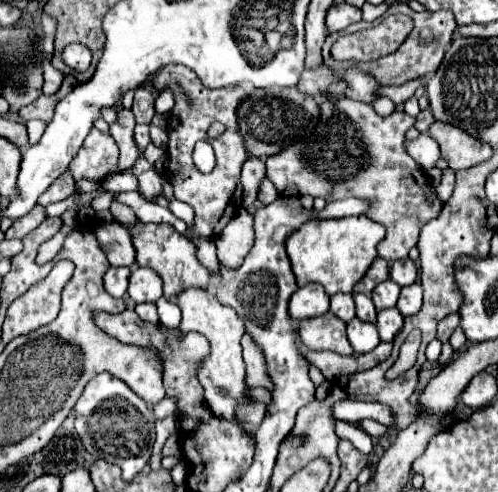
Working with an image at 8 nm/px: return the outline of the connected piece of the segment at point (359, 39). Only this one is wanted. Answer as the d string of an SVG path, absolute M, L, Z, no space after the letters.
M393 14L387 16L381 24L369 28L369 30L359 30L355 34L341 36L333 48L331 56L337 62L371 62L379 60L381 56L391 54L401 46L409 30L413 28L413 22L405 14Z

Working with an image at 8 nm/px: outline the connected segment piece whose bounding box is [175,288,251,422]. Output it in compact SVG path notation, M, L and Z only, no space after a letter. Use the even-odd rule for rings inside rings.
M201 288L181 290L181 294L177 294L177 298L175 298L175 304L183 312L179 330L183 334L185 334L185 330L195 330L195 332L201 332L209 340L211 352L209 352L209 356L203 358L201 366L197 368L197 378L199 378L201 386L205 388L205 400L207 400L211 412L221 420L237 422L235 420L235 406L251 402L245 396L245 390L247 390L245 364L241 358L241 344L239 344L245 328L243 328L239 314L229 306L221 306L219 298L215 298L213 292L207 292ZM219 390L225 390L227 394L219 394Z

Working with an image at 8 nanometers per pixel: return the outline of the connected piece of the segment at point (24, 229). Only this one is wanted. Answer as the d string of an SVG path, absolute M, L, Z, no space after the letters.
M35 206L35 208L33 208L33 214L29 214L29 218L21 218L21 220L13 222L13 226L5 232L5 238L7 238L7 240L13 240L13 238L21 240L25 234L29 234L31 230L35 230L45 218L47 218L45 210L43 210L41 206Z

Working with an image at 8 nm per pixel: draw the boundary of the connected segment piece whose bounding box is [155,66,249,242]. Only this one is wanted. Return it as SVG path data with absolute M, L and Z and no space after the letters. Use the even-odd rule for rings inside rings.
M165 66L161 68L157 80L157 90L161 92L163 86L171 86L175 92L175 106L167 114L169 120L169 144L167 144L167 156L169 164L165 170L165 176L175 188L175 198L189 204L195 210L193 226L187 228L185 236L193 242L195 238L215 238L221 234L221 230L229 224L229 220L235 214L235 206L241 204L241 162L249 156L245 146L241 144L241 138L237 134L237 122L235 122L235 110L247 94L239 88L235 90L209 90L201 86L201 80L193 70L185 70L185 66ZM211 122L223 122L227 126L225 134L221 134L217 140L207 138L207 128ZM197 140L207 140L217 156L217 164L211 174L201 174L191 158L193 146Z

